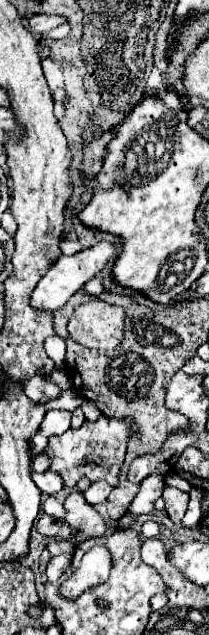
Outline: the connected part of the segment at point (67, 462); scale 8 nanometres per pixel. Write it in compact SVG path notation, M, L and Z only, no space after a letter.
M102 415L96 423L86 421L80 429L68 429L64 435L52 439L52 443L48 443L48 447L44 449L44 453L54 455L50 469L62 475L66 487L74 487L82 475L92 481L104 479L116 487L118 471L124 463L126 441L128 441L130 429L132 429L132 421L118 421L106 415Z

